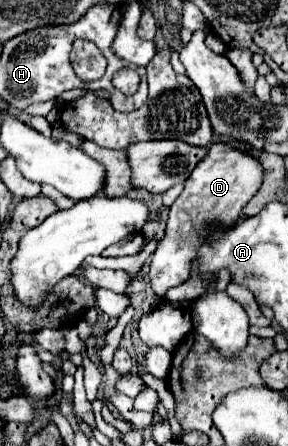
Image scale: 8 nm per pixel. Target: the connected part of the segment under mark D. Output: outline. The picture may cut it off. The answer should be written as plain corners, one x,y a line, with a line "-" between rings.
225,142
211,144
207,156
195,166
191,176
185,180
181,196
169,208
165,236
153,252
149,278
151,288
157,296
163,296
165,290
179,286
187,280
187,274
191,272
191,262
195,260
193,256
197,254
197,246
201,244
203,236
201,228
207,228
207,224
231,226
237,220
237,216
241,216
245,204
253,198
253,194
261,186
261,180
263,172
261,162
257,158

